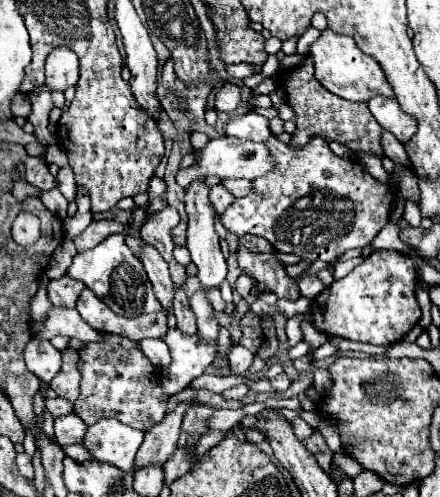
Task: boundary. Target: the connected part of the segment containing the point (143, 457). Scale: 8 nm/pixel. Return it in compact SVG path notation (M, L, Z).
M191 402L179 404L157 426L153 426L151 430L145 432L145 440L135 456L135 470L149 466L149 464L163 466L171 458L171 454L175 454L181 420L183 420L183 414L189 408L189 404Z

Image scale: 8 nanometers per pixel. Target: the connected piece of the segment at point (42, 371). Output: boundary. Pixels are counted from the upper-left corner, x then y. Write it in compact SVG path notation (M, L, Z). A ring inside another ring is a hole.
M31 338L23 350L25 364L37 378L51 382L53 376L61 370L61 354L49 340Z

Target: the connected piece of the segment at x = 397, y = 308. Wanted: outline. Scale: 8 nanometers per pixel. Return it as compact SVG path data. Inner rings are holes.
M377 250L345 278L335 280L313 298L311 324L327 336L391 346L403 340L421 318L421 310L415 300L415 284L415 264L409 256L395 250Z

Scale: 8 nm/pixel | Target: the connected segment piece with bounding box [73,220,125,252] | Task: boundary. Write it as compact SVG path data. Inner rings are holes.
M99 220L99 222L91 222L87 226L87 230L83 234L79 234L73 242L75 242L77 252L83 252L83 250L97 246L99 240L109 236L109 232L123 232L123 230L125 230L125 224L121 224L119 220Z

